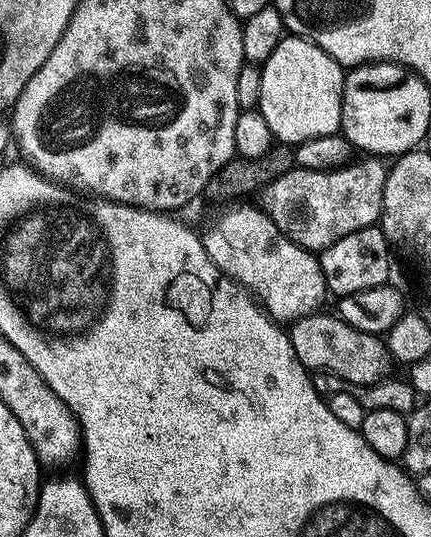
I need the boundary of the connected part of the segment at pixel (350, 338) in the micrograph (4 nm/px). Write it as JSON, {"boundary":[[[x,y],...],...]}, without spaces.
{"boundary":[[[325,313],[307,315],[291,324],[290,334],[294,353],[298,353],[298,361],[312,373],[337,375],[345,385],[352,387],[369,387],[375,383],[383,383],[393,374],[394,360],[388,352],[388,344],[379,335],[362,333],[362,329],[354,329],[339,314]]]}

